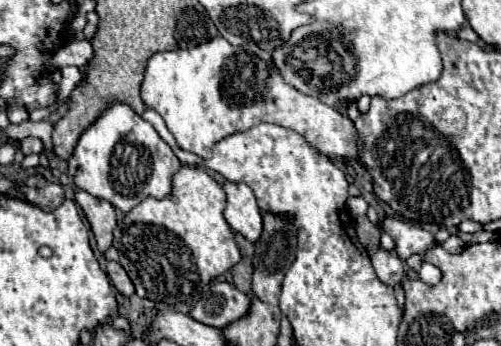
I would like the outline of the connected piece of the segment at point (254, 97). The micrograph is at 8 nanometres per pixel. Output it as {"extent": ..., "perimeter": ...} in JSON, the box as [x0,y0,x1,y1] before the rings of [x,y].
{"extent":[142,37,358,159],"perimeter":[[[216,37],[192,49],[154,53],[144,71],[142,101],[160,113],[184,151],[202,159],[212,155],[212,147],[220,139],[264,121],[300,133],[328,157],[356,157],[358,151],[354,123],[342,111],[286,85],[278,69],[272,75],[270,51],[262,51],[254,43],[234,47],[224,37]]]}

